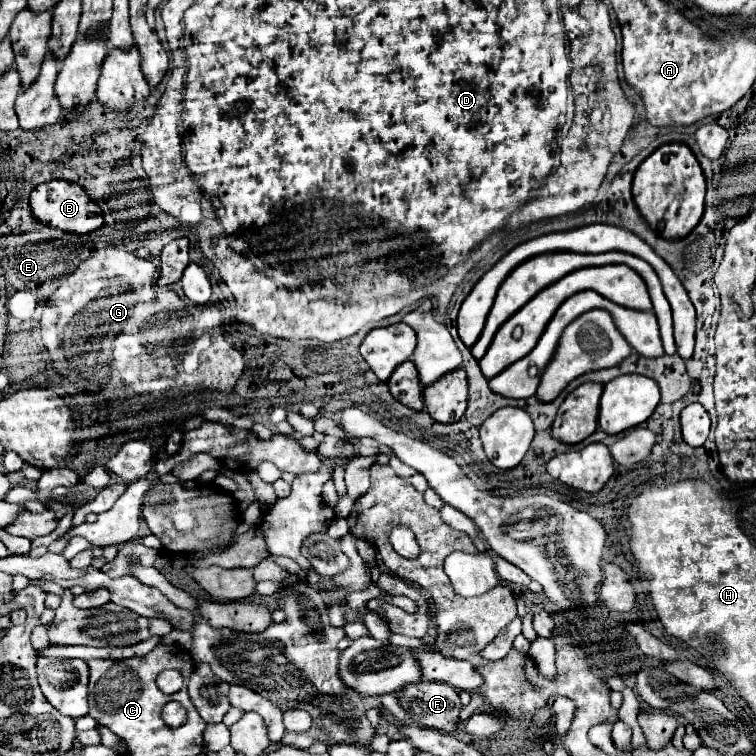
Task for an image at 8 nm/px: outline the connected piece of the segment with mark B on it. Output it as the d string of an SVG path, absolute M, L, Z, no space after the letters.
M50 180L46 184L36 186L34 192L30 194L30 206L32 206L32 214L42 224L54 226L64 232L88 234L88 232L98 230L104 224L104 214L100 206L88 196L88 192L80 184L68 182L68 180Z

